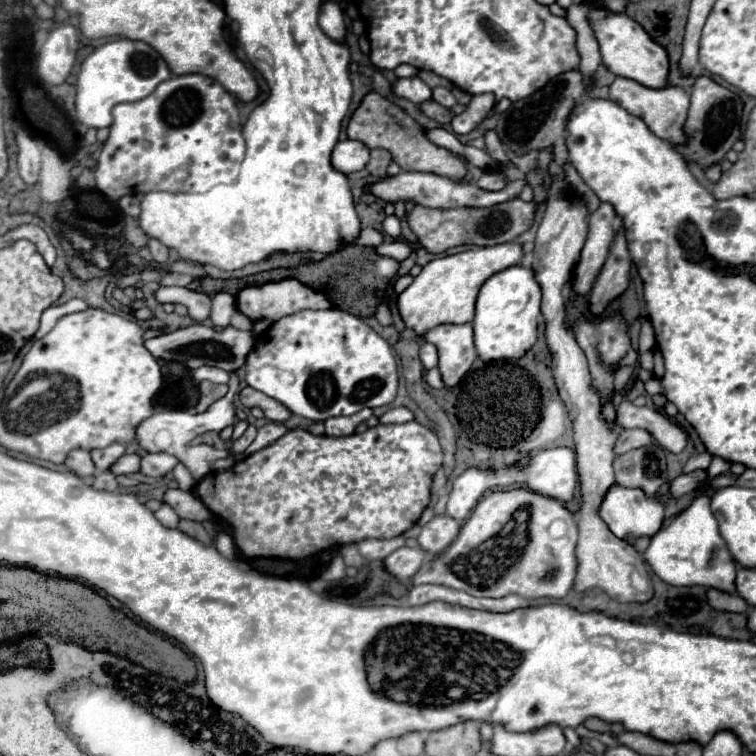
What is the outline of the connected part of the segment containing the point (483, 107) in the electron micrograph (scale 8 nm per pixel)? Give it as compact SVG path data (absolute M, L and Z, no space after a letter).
M491 93L475 95L475 97L471 99L471 103L467 105L467 109L451 121L453 131L459 133L459 135L471 133L471 131L487 117L487 113L495 107L495 103L497 103L497 99L495 99L495 95L491 95Z

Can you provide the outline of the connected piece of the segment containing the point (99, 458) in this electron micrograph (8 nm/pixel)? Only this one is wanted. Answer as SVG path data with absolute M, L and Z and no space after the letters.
M113 443L105 449L91 451L91 457L93 457L93 463L95 463L97 471L107 471L121 455L125 455L125 445L123 443Z

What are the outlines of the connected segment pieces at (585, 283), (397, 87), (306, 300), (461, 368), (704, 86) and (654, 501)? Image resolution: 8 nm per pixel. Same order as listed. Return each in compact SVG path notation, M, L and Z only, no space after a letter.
M601 203L597 211L589 215L589 233L587 241L581 253L581 259L575 269L575 279L573 279L573 289L579 295L587 295L589 289L593 287L595 277L599 275L609 245L613 241L613 221L617 213L611 207L611 203Z
M419 77L399 79L397 83L393 83L393 93L409 99L413 103L425 103L431 99L431 89Z
M283 279L279 283L267 283L267 285L261 285L261 287L245 287L237 295L237 309L241 313L245 313L253 321L257 321L257 319L277 321L283 315L291 315L295 311L329 309L329 307L331 307L331 303L329 303L329 299L327 299L327 295L323 291L313 291L313 289L305 287L303 283L299 283L297 279Z
M471 323L463 325L437 325L425 331L423 341L429 341L439 351L439 371L447 387L459 383L459 379L469 371L471 363L477 359L473 345Z
M699 77L691 91L691 105L689 115L683 125L683 133L687 141L683 145L675 145L675 149L683 155L687 163L693 163L697 169L705 171L725 157L725 153L733 147L733 143L741 137L739 121L741 121L741 109L743 101L735 99L737 95L721 85L717 85L709 77Z
M613 483L607 489L597 513L603 519L603 523L607 523L609 531L615 537L619 537L623 541L633 541L639 537L653 537L661 529L661 525L665 521L665 503L661 499L657 499L655 495L647 497L645 491L639 487L629 489L629 487Z

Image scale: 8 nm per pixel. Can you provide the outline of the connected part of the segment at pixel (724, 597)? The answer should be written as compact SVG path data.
M709 589L707 599L709 599L709 605L713 609L719 609L719 611L745 613L749 609L747 601L741 599L737 593L725 593L725 591L719 591L719 589Z

